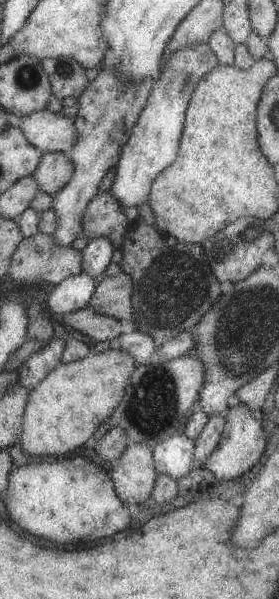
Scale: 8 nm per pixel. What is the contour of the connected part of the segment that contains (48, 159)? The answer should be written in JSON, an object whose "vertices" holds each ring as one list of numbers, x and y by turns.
{"vertices":[[48,152,48,154,42,154,32,178,42,194,54,196,70,182,72,174,74,174,74,164,66,154]]}

